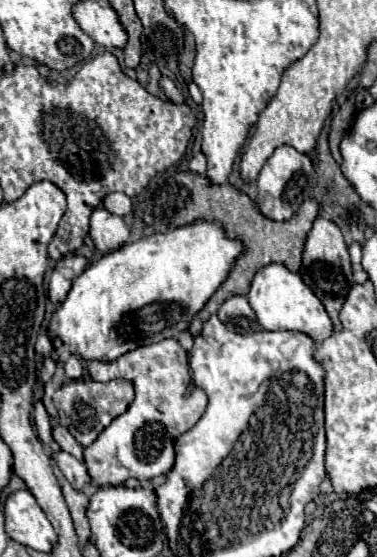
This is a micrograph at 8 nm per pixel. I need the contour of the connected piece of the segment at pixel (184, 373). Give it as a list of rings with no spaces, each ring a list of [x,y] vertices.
[[[173,338],[139,346],[113,362],[87,362],[93,380],[109,382],[115,378],[127,378],[135,386],[133,404],[129,404],[129,408],[117,416],[117,420],[113,420],[113,424],[109,424],[91,446],[85,448],[85,464],[95,486],[117,486],[129,476],[147,480],[167,474],[173,468],[177,436],[193,428],[207,408],[207,394],[193,384],[187,362],[187,352]]]

